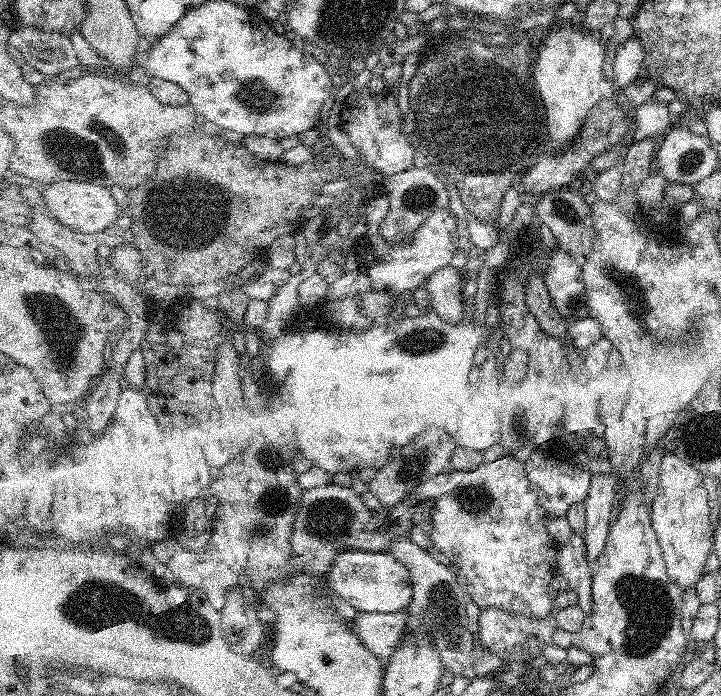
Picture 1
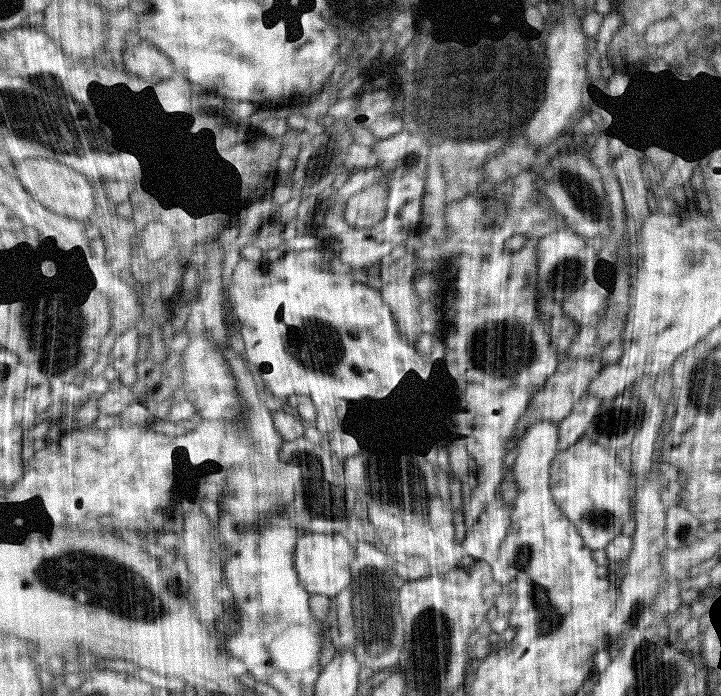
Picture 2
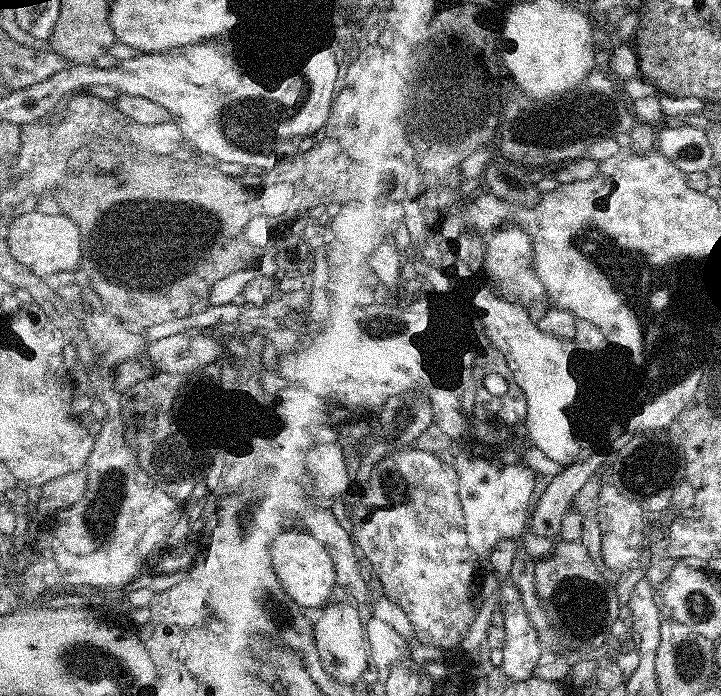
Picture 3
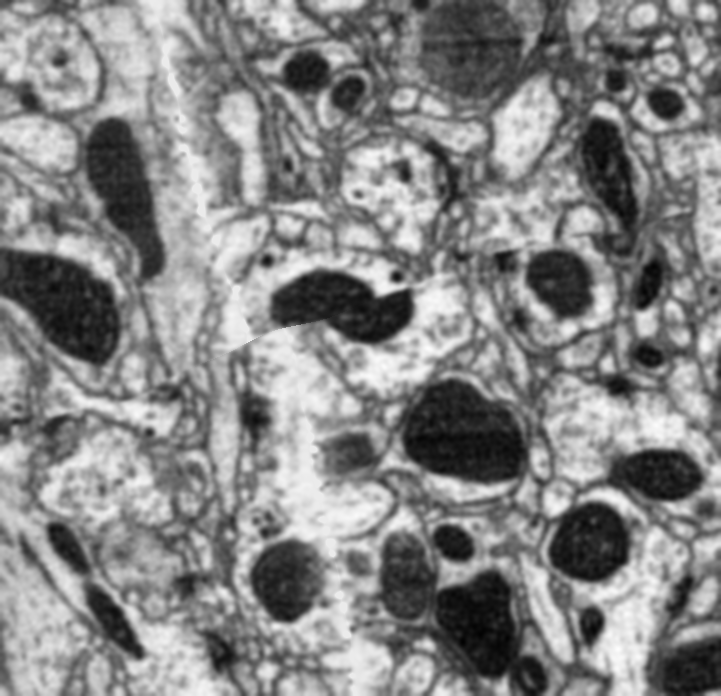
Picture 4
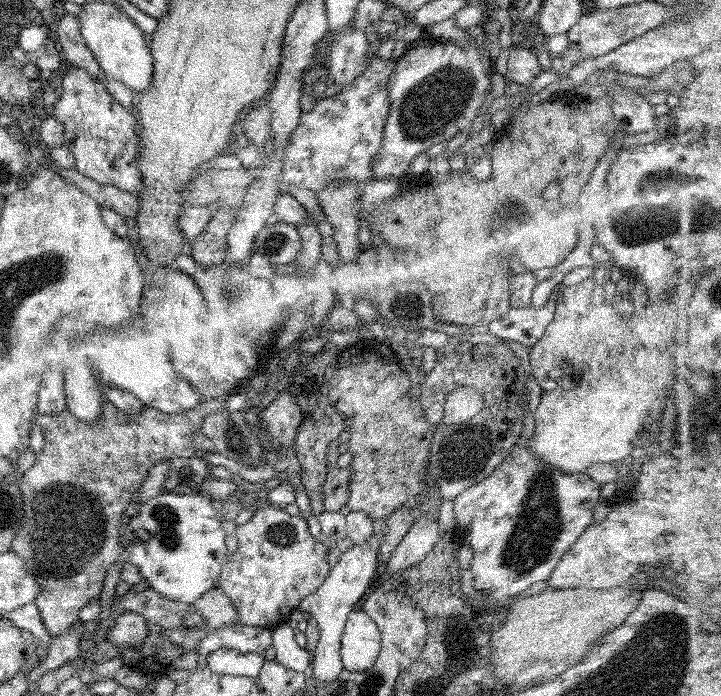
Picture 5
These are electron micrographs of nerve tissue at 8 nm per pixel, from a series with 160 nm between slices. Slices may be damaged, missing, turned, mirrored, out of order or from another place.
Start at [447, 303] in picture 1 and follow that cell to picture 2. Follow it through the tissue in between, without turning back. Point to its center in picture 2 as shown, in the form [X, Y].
[405, 300]

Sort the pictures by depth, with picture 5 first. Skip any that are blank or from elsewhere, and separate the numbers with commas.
5, 3, 1, 2, 4

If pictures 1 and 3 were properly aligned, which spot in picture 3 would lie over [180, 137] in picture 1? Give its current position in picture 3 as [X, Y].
[155, 163]

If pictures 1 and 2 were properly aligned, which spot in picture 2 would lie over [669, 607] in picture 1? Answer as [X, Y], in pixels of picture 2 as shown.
[581, 559]

